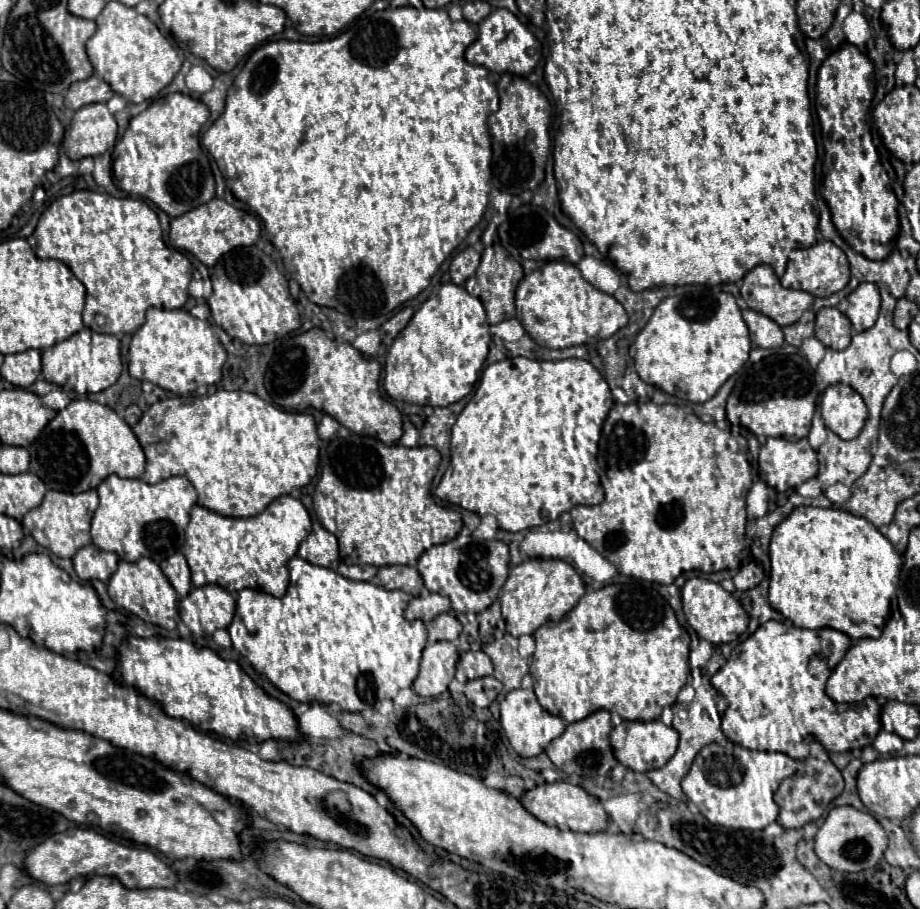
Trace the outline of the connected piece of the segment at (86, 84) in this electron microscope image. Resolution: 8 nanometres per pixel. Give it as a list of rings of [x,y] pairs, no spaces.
[[[91,75],[85,81],[77,81],[67,89],[65,95],[65,107],[77,111],[83,105],[89,103],[105,103],[114,95],[111,87],[97,75]]]

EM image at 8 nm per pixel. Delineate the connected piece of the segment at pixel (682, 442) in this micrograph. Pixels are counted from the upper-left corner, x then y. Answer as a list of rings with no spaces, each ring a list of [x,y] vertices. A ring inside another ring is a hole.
[[[633,401],[633,403],[615,403],[613,409],[609,411],[603,429],[601,429],[601,439],[599,439],[599,453],[597,453],[597,463],[601,467],[599,477],[601,485],[605,489],[605,501],[599,505],[577,505],[571,509],[573,517],[573,527],[581,539],[585,539],[593,549],[597,549],[605,559],[609,559],[619,573],[635,577],[635,579],[645,579],[645,581],[655,581],[655,583],[673,583],[683,571],[721,571],[721,569],[737,569],[749,556],[745,546],[745,497],[751,487],[751,467],[747,461],[746,451],[749,451],[745,437],[732,435],[729,429],[720,429],[715,423],[705,423],[701,421],[695,413],[687,413],[679,405],[655,405],[653,401]]]

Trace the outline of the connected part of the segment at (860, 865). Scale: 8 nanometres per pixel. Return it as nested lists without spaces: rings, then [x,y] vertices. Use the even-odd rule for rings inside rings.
[[[833,807],[815,835],[817,857],[831,869],[837,869],[843,873],[865,871],[875,867],[877,861],[883,857],[885,849],[887,849],[885,829],[879,825],[879,821],[873,815],[863,813],[855,807]]]

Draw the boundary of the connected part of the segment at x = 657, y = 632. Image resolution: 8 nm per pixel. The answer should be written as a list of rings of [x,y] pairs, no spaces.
[[[613,583],[613,585],[601,587],[599,591],[585,593],[579,599],[579,603],[567,613],[567,617],[563,621],[539,627],[533,637],[537,641],[537,647],[535,647],[535,653],[533,653],[533,659],[531,659],[531,675],[533,675],[533,681],[535,681],[535,695],[537,695],[537,699],[539,699],[539,703],[545,711],[549,711],[551,715],[559,715],[561,719],[565,719],[569,723],[585,719],[587,715],[591,715],[599,709],[617,711],[627,721],[653,721],[653,719],[659,719],[661,709],[675,703],[679,689],[687,683],[687,677],[689,677],[689,635],[677,623],[677,617],[675,617],[671,605],[655,589],[643,589],[643,585]]]

